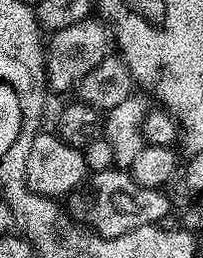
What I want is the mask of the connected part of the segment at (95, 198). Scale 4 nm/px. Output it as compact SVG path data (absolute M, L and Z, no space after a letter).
M113 166L104 172L94 173L90 179L84 192L75 190L70 193L69 212L78 223L99 236L120 236L141 226L158 225L166 221L172 211L166 191L141 186L131 176L130 171Z

